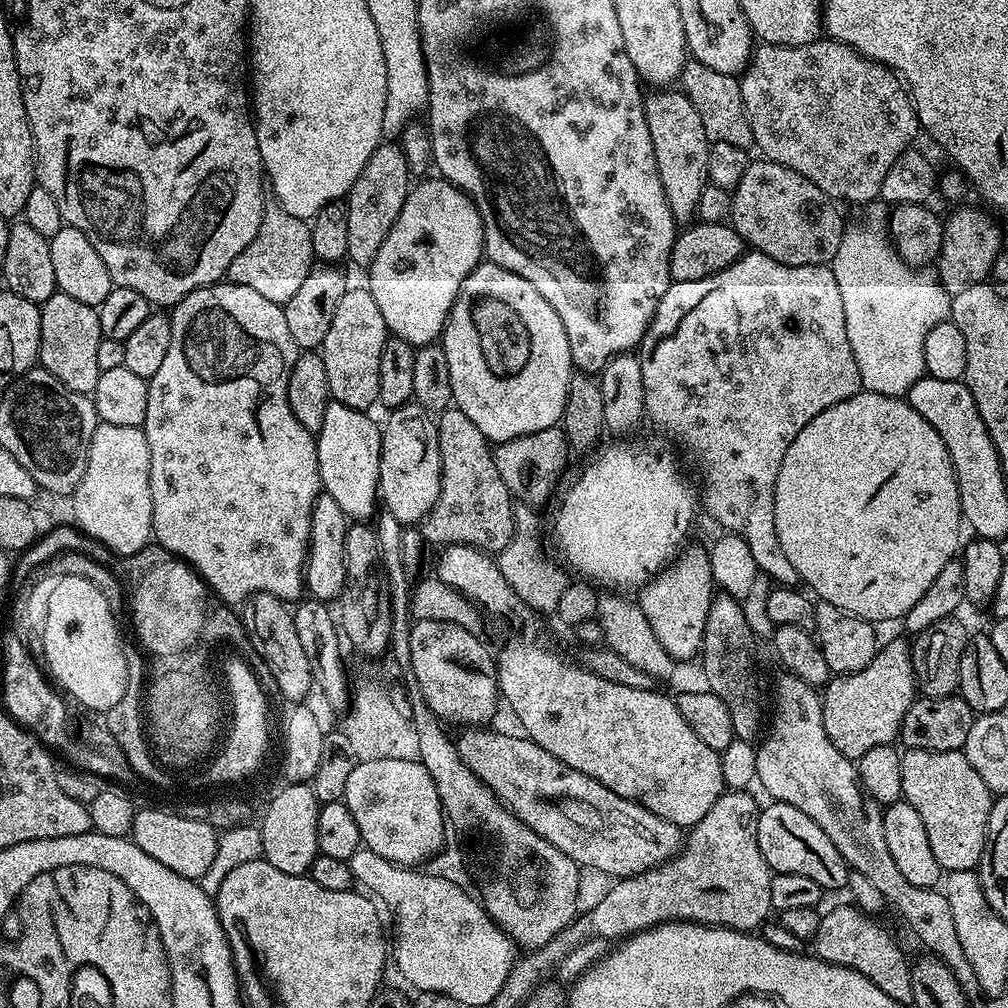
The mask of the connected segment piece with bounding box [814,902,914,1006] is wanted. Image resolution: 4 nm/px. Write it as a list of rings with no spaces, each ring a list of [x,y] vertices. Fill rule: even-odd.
[[[845,902],[821,915],[820,925],[814,941],[815,955],[821,960],[846,966],[850,970],[858,970],[862,978],[870,978],[878,990],[890,994],[898,1002],[911,1005],[914,998],[914,982],[912,981],[912,964],[904,957],[900,944],[879,924],[879,919],[869,913],[860,911],[851,903]]]

